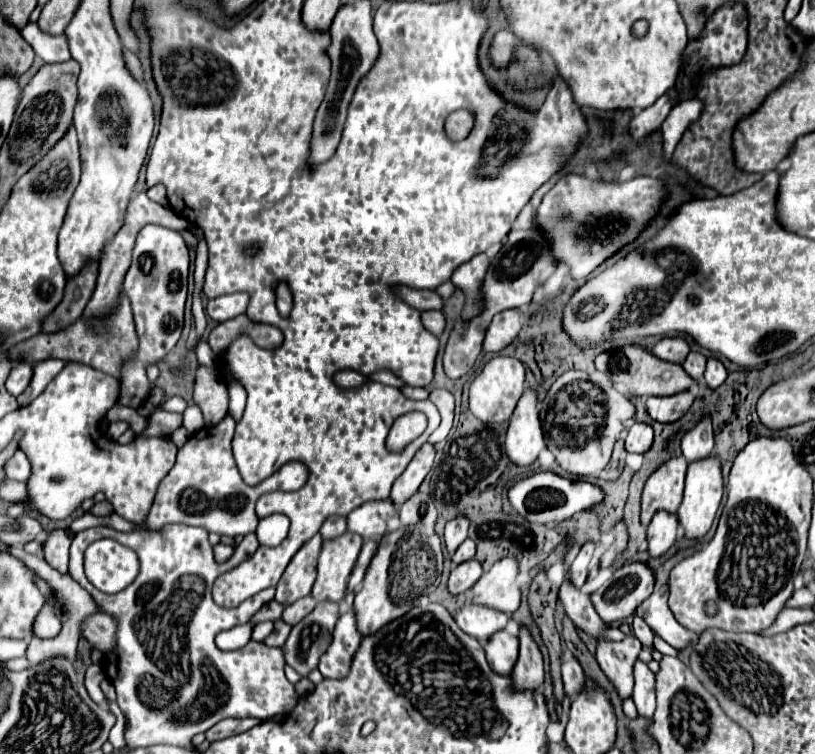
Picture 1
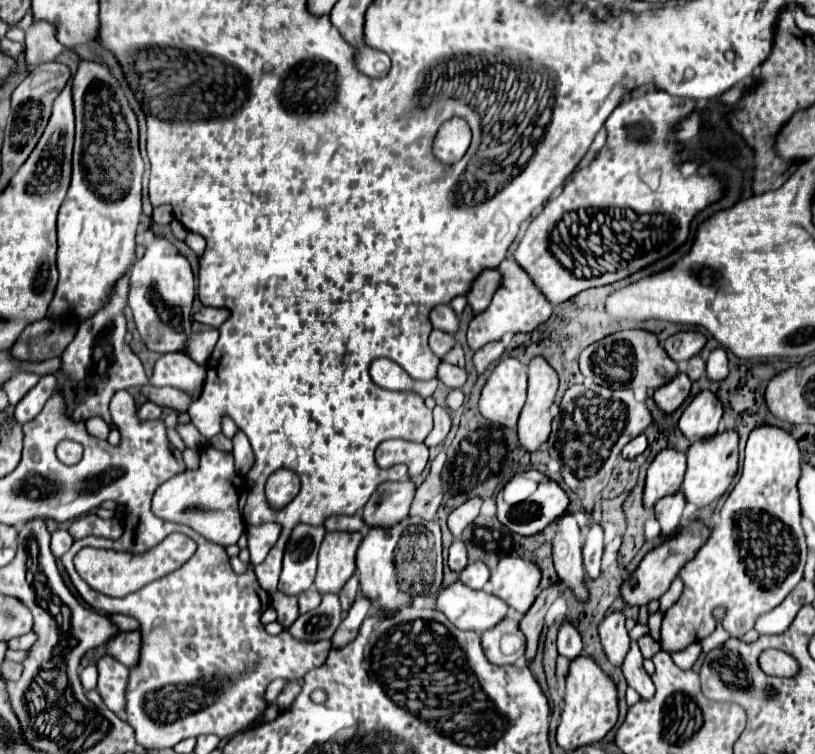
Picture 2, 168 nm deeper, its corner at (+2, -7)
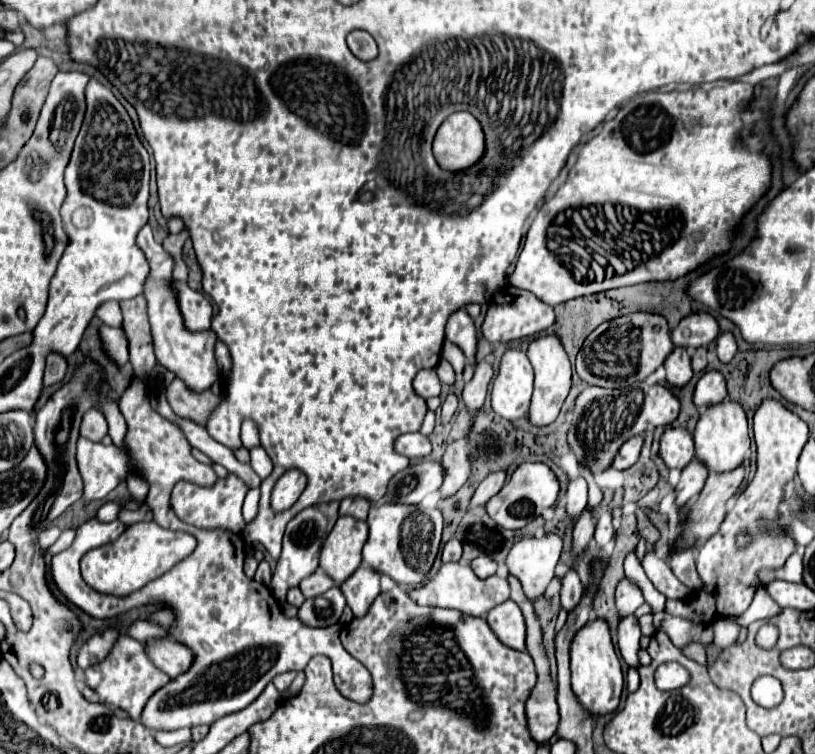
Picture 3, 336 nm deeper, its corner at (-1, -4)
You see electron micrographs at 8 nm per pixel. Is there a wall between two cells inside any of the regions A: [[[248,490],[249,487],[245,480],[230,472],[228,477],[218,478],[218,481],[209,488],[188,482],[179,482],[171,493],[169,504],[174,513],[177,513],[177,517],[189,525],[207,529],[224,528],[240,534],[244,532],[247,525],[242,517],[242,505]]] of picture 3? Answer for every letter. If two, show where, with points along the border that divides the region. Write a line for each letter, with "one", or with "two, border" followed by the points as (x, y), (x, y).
A: one

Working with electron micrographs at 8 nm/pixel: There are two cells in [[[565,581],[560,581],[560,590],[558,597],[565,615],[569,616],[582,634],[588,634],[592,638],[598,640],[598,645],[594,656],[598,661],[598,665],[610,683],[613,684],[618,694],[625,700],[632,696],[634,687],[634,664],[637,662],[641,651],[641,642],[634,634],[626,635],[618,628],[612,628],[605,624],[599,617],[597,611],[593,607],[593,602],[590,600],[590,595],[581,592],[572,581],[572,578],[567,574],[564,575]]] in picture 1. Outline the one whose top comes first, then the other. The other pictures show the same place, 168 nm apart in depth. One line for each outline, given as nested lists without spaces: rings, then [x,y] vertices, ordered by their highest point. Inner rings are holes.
[[[567,574],[564,575],[564,578],[565,581],[560,581],[560,590],[558,593],[559,603],[565,611],[565,615],[569,616],[570,620],[579,628],[580,632],[582,634],[588,634],[598,641],[622,641],[622,639],[626,637],[626,634],[618,628],[615,629],[606,625],[605,622],[601,620],[601,617],[599,617],[597,611],[595,611],[593,602],[590,600],[590,595],[581,592],[581,589],[575,586],[572,578]]]
[[[634,634],[626,635],[622,641],[598,641],[594,656],[622,700],[632,696],[634,664],[641,649],[641,642]]]

